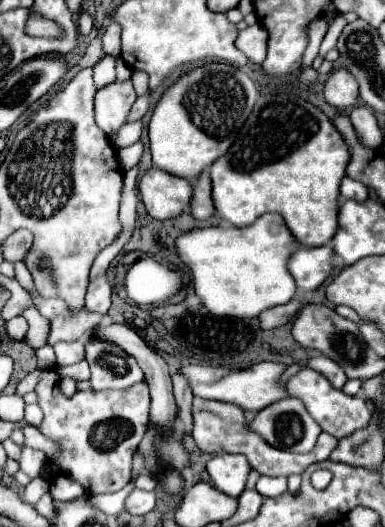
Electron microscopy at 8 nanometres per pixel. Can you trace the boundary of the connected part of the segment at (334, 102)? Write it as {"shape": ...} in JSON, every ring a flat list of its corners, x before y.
{"shape":[[338,69,328,77,324,85,324,101,336,113,346,113,348,109,352,109,356,97,358,97,358,83,348,71]]}

